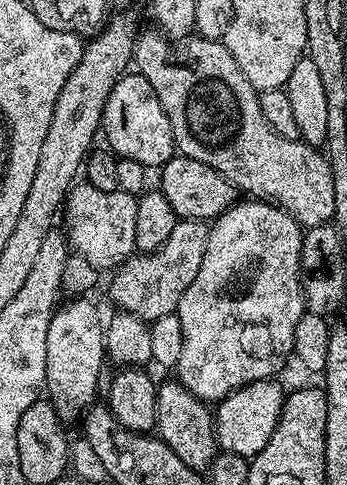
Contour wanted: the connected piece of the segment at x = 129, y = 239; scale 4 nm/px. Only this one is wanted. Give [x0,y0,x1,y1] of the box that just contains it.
[62,181,138,273]

